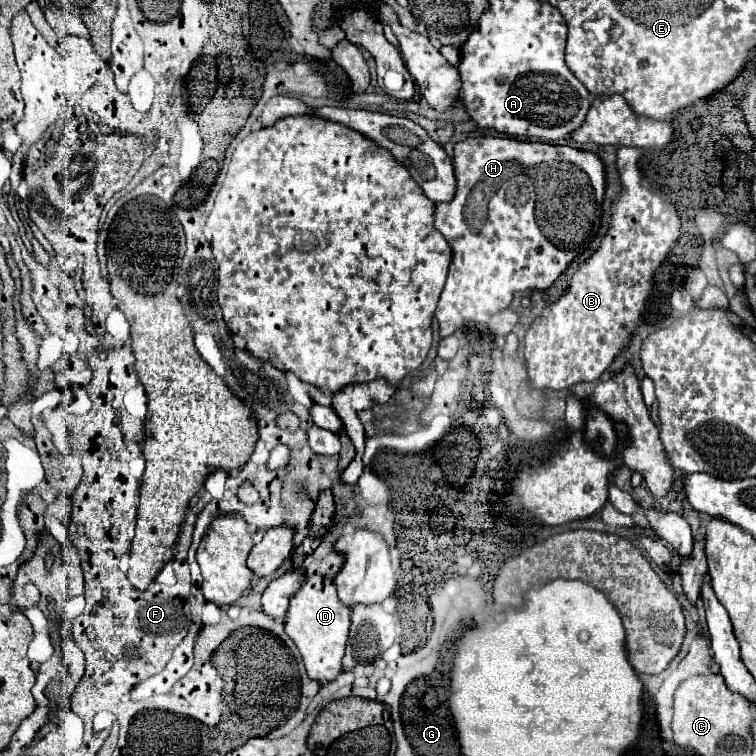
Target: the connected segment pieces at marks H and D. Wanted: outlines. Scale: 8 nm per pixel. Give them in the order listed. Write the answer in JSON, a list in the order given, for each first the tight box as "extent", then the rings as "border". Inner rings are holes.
[{"extent":[434,135,606,337],"border":[[[492,135],[468,137],[454,145],[454,161],[452,163],[454,163],[454,175],[456,175],[456,195],[448,203],[438,203],[436,213],[434,213],[434,227],[446,237],[446,241],[452,247],[452,263],[450,263],[448,281],[444,285],[444,291],[442,291],[438,307],[436,307],[436,319],[440,323],[440,337],[452,335],[464,323],[476,323],[476,325],[488,323],[492,315],[500,313],[502,309],[506,309],[510,305],[512,295],[516,291],[524,293],[524,291],[528,291],[526,287],[532,287],[530,291],[546,291],[548,287],[552,287],[552,283],[568,271],[570,263],[578,255],[578,249],[584,247],[586,237],[596,235],[594,221],[600,221],[600,217],[602,217],[600,203],[604,201],[604,191],[606,191],[606,165],[598,157],[598,153],[574,149],[570,145],[550,145],[550,143],[542,143],[542,141],[520,141],[520,139],[512,139],[512,137],[500,137],[500,135],[496,135],[496,137],[492,137]],[[520,193],[526,193],[526,197],[522,201],[518,199]]]},{"extent":[286,551,350,683],"border":[[[330,551],[320,563],[306,563],[308,581],[290,599],[286,613],[286,633],[300,649],[308,677],[318,683],[334,681],[342,673],[342,659],[346,651],[346,639],[350,629],[350,609],[338,599],[334,575],[342,567],[342,555]]]}]

